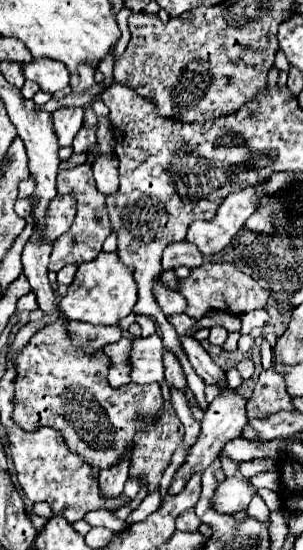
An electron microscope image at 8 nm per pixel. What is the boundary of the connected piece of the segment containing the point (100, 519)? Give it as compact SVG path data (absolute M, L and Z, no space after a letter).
M106 509L88 511L88 513L84 515L84 521L86 521L86 523L90 523L92 527L102 525L102 527L111 529L114 533L120 533L127 527L124 520L118 519L118 517L116 517L112 512L106 511Z

